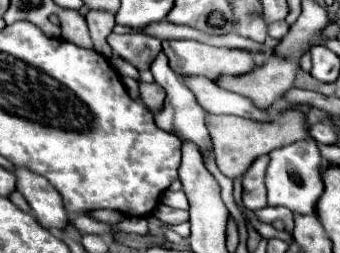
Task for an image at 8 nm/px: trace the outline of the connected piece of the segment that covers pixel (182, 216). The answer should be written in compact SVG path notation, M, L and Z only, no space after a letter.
M159 205L153 215L157 219L161 219L163 223L167 225L179 225L179 223L185 223L189 221L189 213L187 211L181 211L181 209L173 209L173 207L167 207L167 205Z

